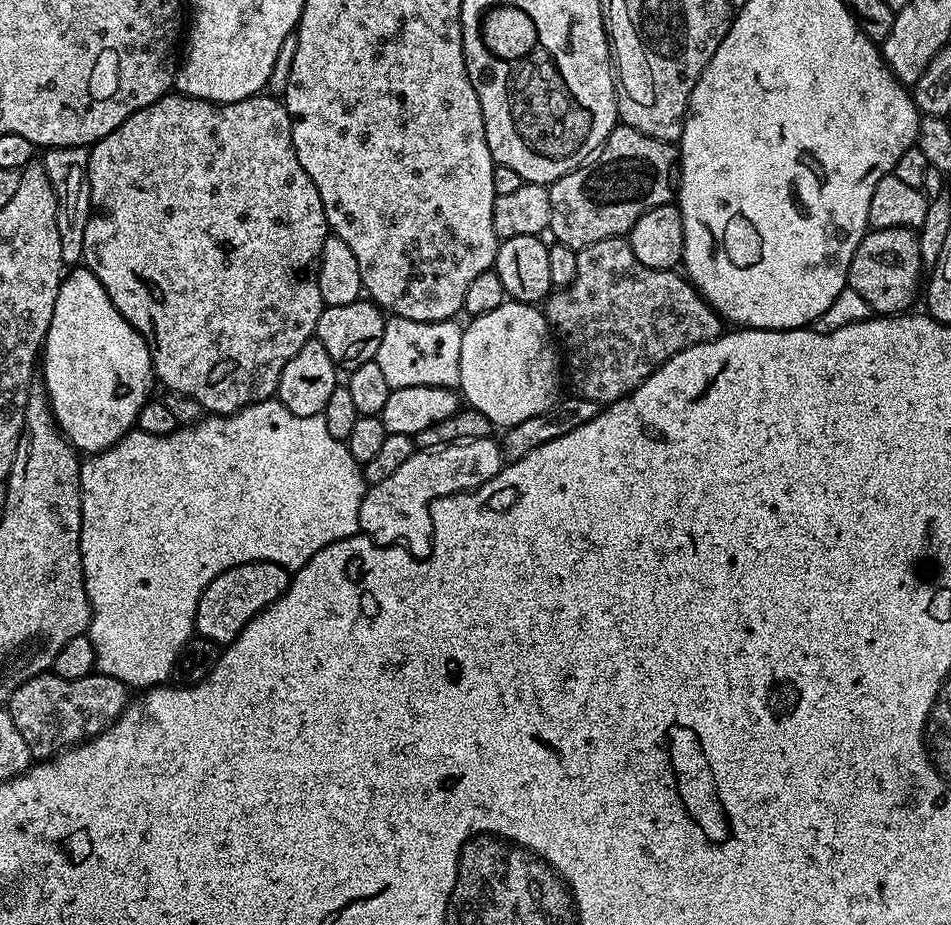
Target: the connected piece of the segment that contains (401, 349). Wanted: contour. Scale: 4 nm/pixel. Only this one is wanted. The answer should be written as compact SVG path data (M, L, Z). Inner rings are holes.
M389 315L384 321L382 343L378 345L378 354L375 358L376 365L382 369L382 374L392 389L406 386L438 386L439 388L459 389L463 333L461 321L456 318L438 322L414 322L410 318Z

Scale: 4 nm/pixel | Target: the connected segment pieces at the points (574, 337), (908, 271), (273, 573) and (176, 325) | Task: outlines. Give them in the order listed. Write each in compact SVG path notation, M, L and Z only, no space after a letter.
M625 237L602 238L602 242L579 249L576 257L578 274L574 274L574 282L568 288L553 291L542 308L548 325L562 341L566 376L576 387L573 388L575 395L593 400L598 406L613 404L629 396L654 369L674 354L695 344L710 342L722 334L722 317L679 271L650 270L650 266L642 266L642 262L634 258L634 250L630 250Z
M877 228L864 233L862 242L850 262L848 271L848 287L853 288L871 306L873 313L894 316L904 314L916 300L916 291L921 291L920 272L924 268L924 263L920 257L920 237L910 228Z
M246 562L242 566L234 566L218 574L218 578L214 578L210 586L206 586L198 602L195 635L204 636L217 646L232 644L234 638L238 638L240 631L263 608L269 608L279 596L283 596L288 591L289 579L289 569L278 566L274 562Z
M169 94L158 102L130 114L118 130L106 134L98 143L91 145L88 154L88 181L92 191L92 207L95 214L86 222L83 267L88 268L102 282L110 302L142 334L148 343L152 370L157 381L169 389L169 393L194 398L204 407L205 413L229 416L246 406L276 396L276 387L282 370L306 342L316 335L318 318L324 313L325 303L318 290L316 269L322 254L324 240L330 234L328 219L318 198L318 190L302 170L298 154L294 150L292 119L283 99L271 94L251 96L233 104L211 104L179 94Z

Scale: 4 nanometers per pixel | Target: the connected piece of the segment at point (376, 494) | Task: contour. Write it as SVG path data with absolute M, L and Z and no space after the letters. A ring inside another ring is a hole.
M416 450L390 478L371 485L365 491L360 507L360 532L381 546L403 546L412 558L432 553L432 515L429 506L439 496L450 496L458 484L440 461L436 450Z

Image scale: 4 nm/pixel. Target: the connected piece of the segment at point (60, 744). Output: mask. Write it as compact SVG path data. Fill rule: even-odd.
M45 674L22 682L8 700L6 710L10 718L14 718L18 734L26 738L26 746L33 757L43 762L106 731L129 703L130 689L127 684L118 682L118 678L93 674L81 680L71 680Z

